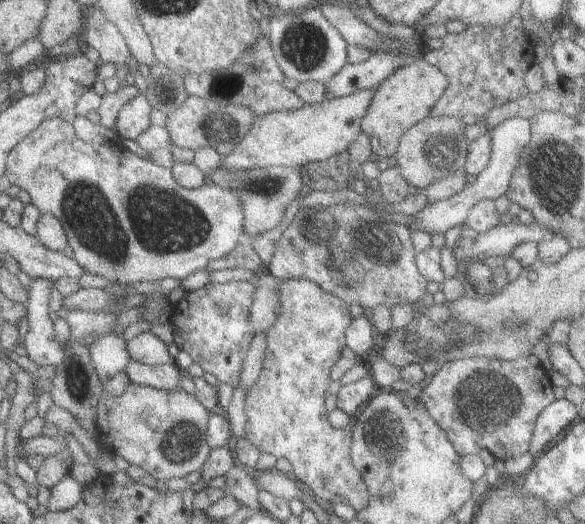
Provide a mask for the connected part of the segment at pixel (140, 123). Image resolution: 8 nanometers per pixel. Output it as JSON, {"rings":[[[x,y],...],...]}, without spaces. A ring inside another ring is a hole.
{"rings":[[[139,93],[119,108],[113,126],[115,134],[120,139],[133,141],[150,126],[150,112],[151,106],[149,106],[144,96]]]}

